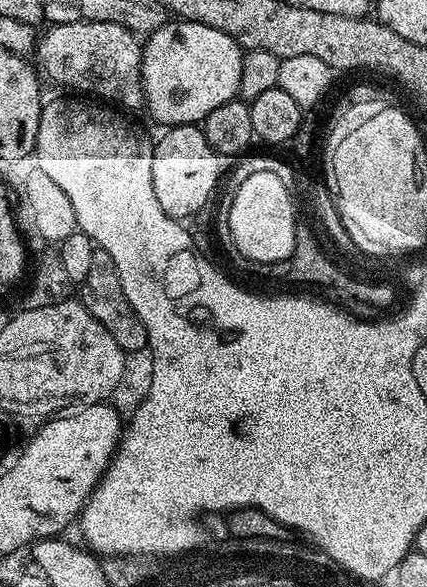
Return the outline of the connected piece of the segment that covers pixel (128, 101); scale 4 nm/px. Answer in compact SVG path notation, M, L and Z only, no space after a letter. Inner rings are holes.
M76 21L62 25L50 25L41 33L35 46L36 64L41 64L40 72L50 77L57 85L65 89L74 89L74 94L90 93L90 98L101 103L112 103L114 106L125 109L141 109L145 100L143 83L141 82L141 51L142 42L138 34L119 27L119 23L99 23L98 21Z

